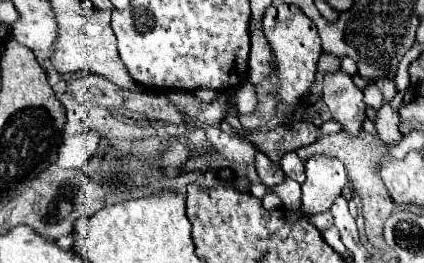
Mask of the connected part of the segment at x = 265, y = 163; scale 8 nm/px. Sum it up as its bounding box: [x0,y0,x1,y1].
[256,152,286,186]

